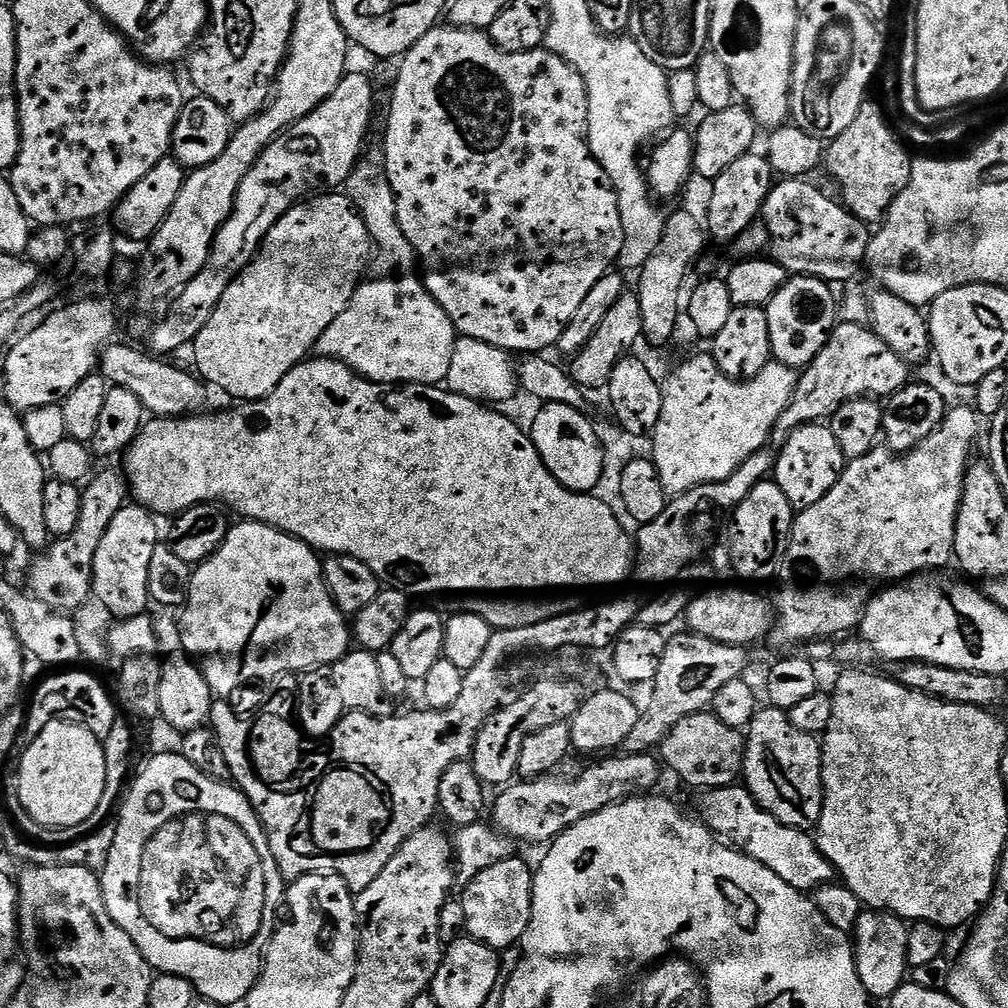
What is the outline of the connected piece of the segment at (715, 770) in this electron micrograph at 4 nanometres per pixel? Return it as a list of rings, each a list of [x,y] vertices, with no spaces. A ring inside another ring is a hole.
[[[705,710],[690,714],[682,718],[682,722],[675,724],[668,737],[660,743],[658,756],[692,788],[725,788],[741,779],[744,771],[745,743],[746,736],[741,729],[726,726],[726,722],[722,722],[711,711]]]

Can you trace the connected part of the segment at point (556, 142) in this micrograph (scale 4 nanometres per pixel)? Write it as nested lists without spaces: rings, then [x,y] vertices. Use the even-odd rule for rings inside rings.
[[[437,26],[404,53],[394,83],[388,125],[384,128],[382,171],[394,190],[398,226],[402,226],[402,234],[420,257],[429,294],[446,310],[460,336],[490,342],[490,346],[498,346],[509,354],[540,354],[551,344],[552,347],[559,345],[562,330],[566,330],[570,318],[578,314],[578,306],[582,306],[586,294],[613,271],[626,235],[626,217],[620,213],[612,179],[602,170],[588,145],[588,91],[582,74],[578,74],[573,64],[567,64],[561,56],[547,50],[507,52],[489,38],[487,31],[479,28]]]

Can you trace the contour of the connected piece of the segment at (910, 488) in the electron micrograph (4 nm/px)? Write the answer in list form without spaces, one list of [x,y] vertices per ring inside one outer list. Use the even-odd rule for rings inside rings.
[[[968,406],[968,408],[952,408],[949,407],[947,409],[946,415],[944,417],[943,422],[935,428],[930,434],[930,438],[926,438],[923,442],[921,442],[916,448],[911,448],[910,451],[897,454],[887,447],[877,446],[872,449],[871,452],[865,454],[865,456],[860,456],[857,460],[848,460],[844,465],[844,472],[838,478],[838,482],[834,482],[834,486],[830,490],[830,494],[826,494],[821,500],[818,502],[814,502],[814,506],[810,506],[809,508],[803,509],[793,519],[792,521],[792,534],[788,537],[788,549],[784,552],[784,559],[780,561],[780,567],[778,569],[778,581],[780,580],[780,593],[777,596],[774,596],[774,612],[775,612],[775,620],[774,620],[774,637],[776,636],[776,640],[780,644],[796,644],[799,640],[804,640],[803,642],[811,642],[813,640],[823,640],[825,638],[836,638],[841,634],[848,634],[848,632],[857,627],[859,625],[860,620],[864,617],[864,608],[867,607],[868,603],[872,601],[873,596],[876,595],[877,591],[883,589],[885,585],[889,582],[904,582],[907,581],[908,577],[915,576],[917,574],[923,574],[929,570],[944,570],[947,569],[947,564],[950,565],[954,560],[954,553],[956,551],[956,547],[954,546],[954,534],[956,533],[956,519],[958,518],[958,514],[960,513],[960,499],[962,498],[962,494],[964,493],[964,477],[970,467],[970,461],[973,459],[972,456],[972,447],[976,444],[976,439],[980,436],[980,423],[982,423],[981,417],[978,415],[975,407]]]

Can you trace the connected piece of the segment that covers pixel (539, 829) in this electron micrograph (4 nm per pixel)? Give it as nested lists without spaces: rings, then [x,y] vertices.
[[[642,752],[612,754],[601,760],[604,760],[601,764],[592,764],[577,776],[549,774],[536,780],[521,779],[520,784],[509,783],[492,808],[491,823],[513,841],[547,845],[570,826],[582,822],[582,818],[598,814],[598,810],[651,793],[660,780],[662,764],[655,755]]]

